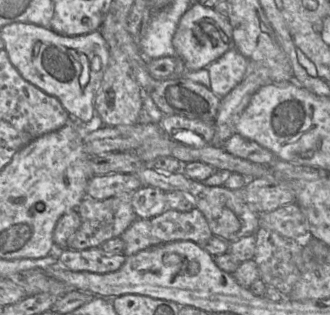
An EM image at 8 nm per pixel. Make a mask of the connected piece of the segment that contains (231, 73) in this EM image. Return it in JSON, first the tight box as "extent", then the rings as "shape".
{"extent":[207,46,248,98],"shape":[[[232,46],[207,69],[210,77],[210,89],[219,98],[223,98],[246,76],[248,59]]]}

